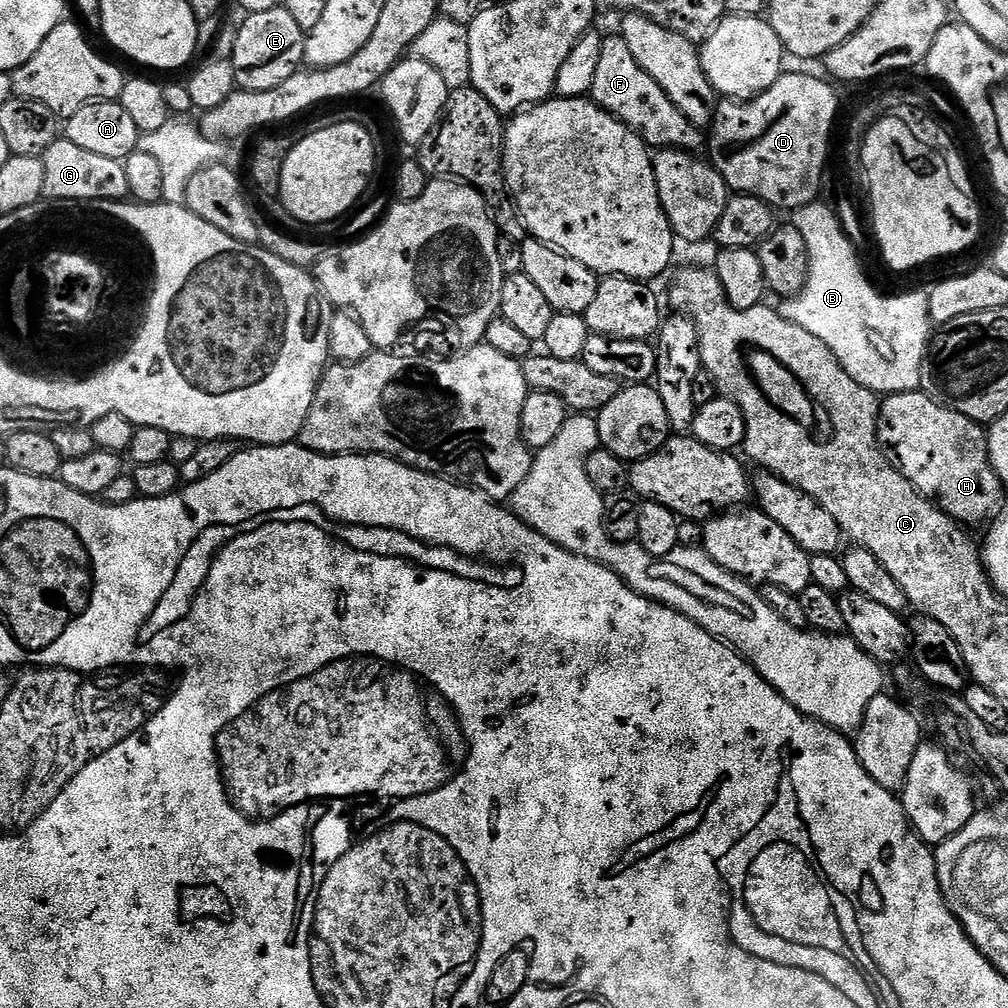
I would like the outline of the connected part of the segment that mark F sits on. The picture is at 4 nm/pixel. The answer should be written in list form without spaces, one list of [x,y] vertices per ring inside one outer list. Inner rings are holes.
[[[619,34],[604,36],[602,59],[598,61],[598,71],[594,74],[590,99],[622,121],[631,132],[642,137],[649,149],[681,148],[683,152],[696,154],[705,147],[705,133],[695,128],[686,114],[682,114],[682,110],[678,110],[678,106],[666,98],[666,90],[662,90],[662,86],[658,86],[658,82],[654,82],[654,78],[650,78],[642,66],[638,66],[630,46],[626,46],[624,37]]]

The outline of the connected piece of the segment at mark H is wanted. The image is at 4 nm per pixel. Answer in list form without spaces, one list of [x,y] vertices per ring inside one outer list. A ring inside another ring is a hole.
[[[922,391],[915,392],[894,392],[883,397],[880,405],[880,417],[878,418],[878,438],[880,439],[880,447],[888,454],[888,459],[892,461],[895,468],[903,474],[903,476],[913,484],[921,494],[928,497],[929,500],[935,502],[947,516],[959,522],[961,525],[969,526],[968,524],[983,525],[989,518],[995,517],[1005,503],[1004,492],[1006,485],[1000,481],[998,474],[994,470],[994,466],[988,457],[988,433],[976,421],[966,418],[962,414],[958,414],[953,408],[947,408],[945,404],[940,404],[937,400]]]

